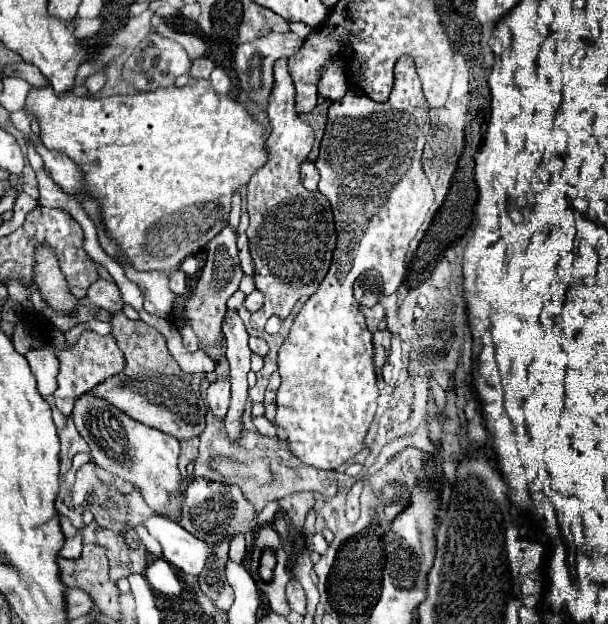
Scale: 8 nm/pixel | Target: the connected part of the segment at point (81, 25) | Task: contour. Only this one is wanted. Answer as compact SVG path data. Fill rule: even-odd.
M76 18L76 22L74 22L74 36L78 40L84 40L84 38L94 36L100 28L102 28L102 18L94 18L94 20Z

